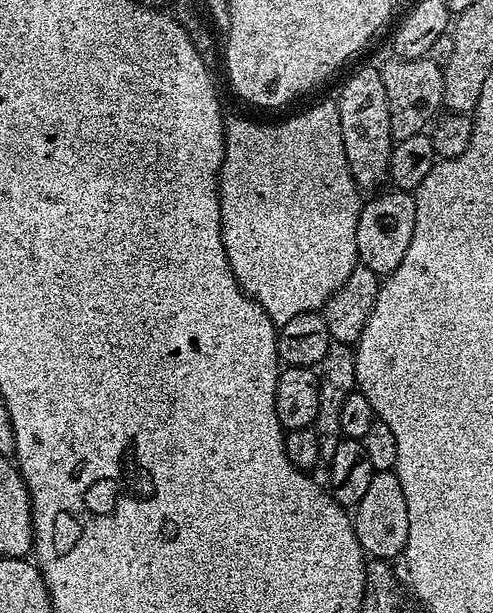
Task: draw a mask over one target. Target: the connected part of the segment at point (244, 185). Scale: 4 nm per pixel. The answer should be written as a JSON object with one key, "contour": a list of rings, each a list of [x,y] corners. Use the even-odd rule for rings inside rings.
{"contour":[[[338,101],[319,102],[316,106],[311,106],[308,110],[293,115],[288,122],[279,122],[276,126],[262,126],[261,123],[250,122],[247,118],[228,117],[223,128],[223,143],[225,152],[219,173],[221,240],[225,244],[225,256],[229,260],[229,268],[233,272],[237,284],[248,298],[251,298],[270,316],[276,327],[293,320],[293,316],[301,316],[301,312],[322,311],[329,296],[333,296],[333,292],[337,292],[337,288],[341,288],[341,284],[345,284],[345,280],[349,280],[349,272],[353,272],[353,268],[359,262],[357,220],[361,205],[361,191],[349,172],[349,160],[345,160],[345,140],[341,140],[341,116]]]}

